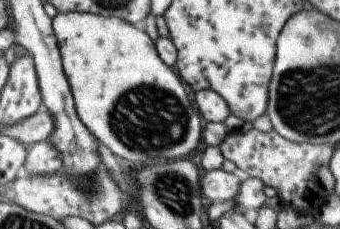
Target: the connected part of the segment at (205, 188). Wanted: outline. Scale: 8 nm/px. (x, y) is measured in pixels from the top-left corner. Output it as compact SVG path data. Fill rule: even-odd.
M224 170L206 171L199 179L199 191L206 204L231 201L237 195L241 177Z

